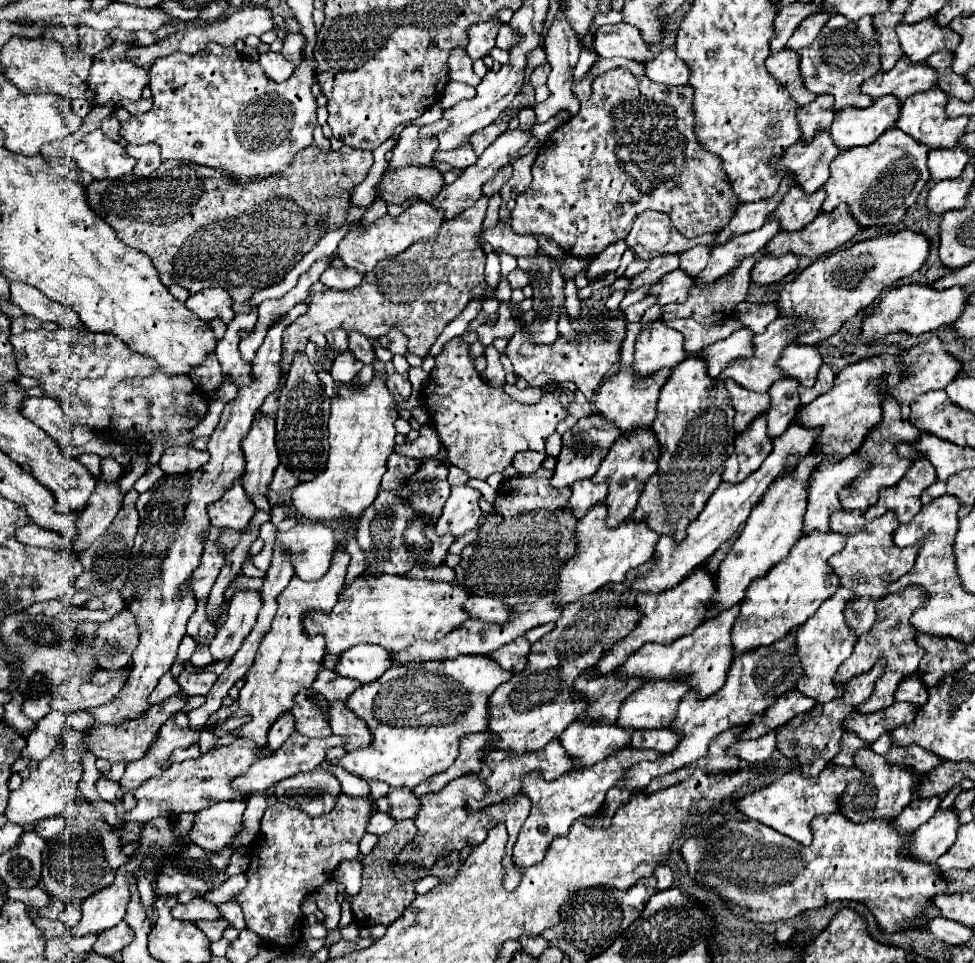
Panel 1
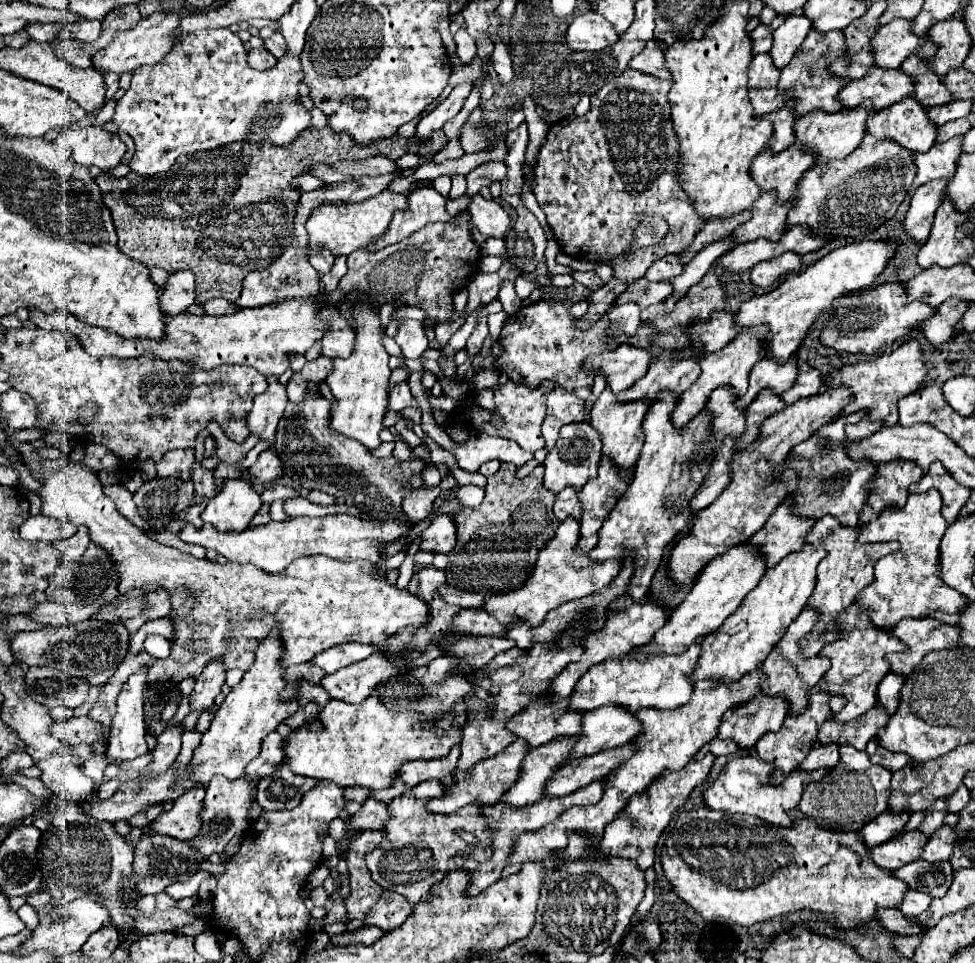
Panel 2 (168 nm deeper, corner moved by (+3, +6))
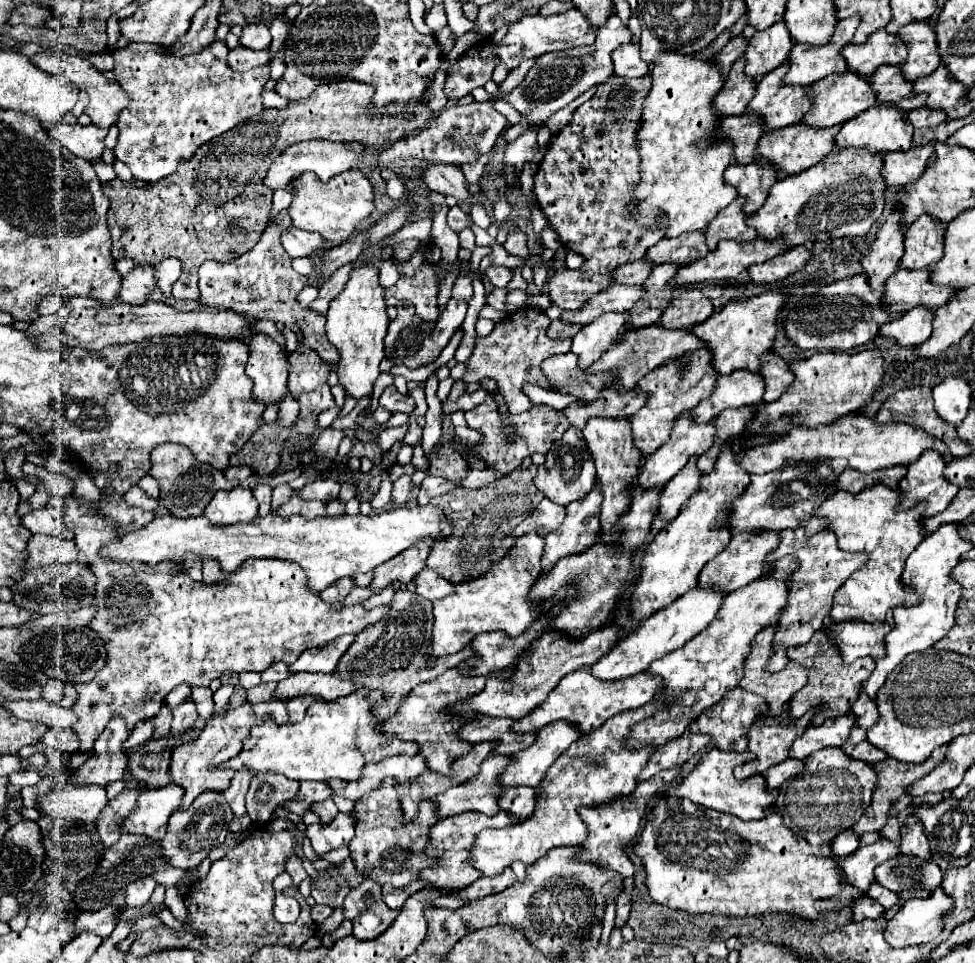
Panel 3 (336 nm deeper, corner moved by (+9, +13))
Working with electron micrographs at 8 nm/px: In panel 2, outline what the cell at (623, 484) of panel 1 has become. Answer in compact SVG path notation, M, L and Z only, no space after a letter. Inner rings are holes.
M602 456L598 466L598 476L590 478L590 482L580 490L582 500L582 528L578 550L586 552L598 544L598 530L602 528L608 514L614 510L616 502L626 492L630 478L634 476L634 468L618 470L614 462Z

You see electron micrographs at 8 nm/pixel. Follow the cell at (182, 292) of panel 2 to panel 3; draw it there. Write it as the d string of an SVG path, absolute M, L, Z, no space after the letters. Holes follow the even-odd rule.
M142 265L132 269L126 277L122 277L122 287L118 297L126 303L144 303L148 301L146 297L152 293L154 287L156 287L154 267Z

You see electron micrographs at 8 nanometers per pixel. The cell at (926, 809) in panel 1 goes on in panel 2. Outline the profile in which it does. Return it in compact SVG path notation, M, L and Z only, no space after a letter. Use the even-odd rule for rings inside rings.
M886 810L886 814L880 814L876 820L866 824L860 834L862 834L864 842L868 840L868 846L882 844L882 842L890 840L894 834L902 832L906 828L910 816L912 816L910 810L900 810L900 812Z

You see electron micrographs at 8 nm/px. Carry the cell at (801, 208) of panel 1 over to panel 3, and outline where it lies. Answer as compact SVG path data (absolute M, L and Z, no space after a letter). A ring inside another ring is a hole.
M738 197L734 203L720 209L716 219L712 219L712 223L706 227L704 235L706 235L706 245L710 251L722 239L734 239L738 243L756 239L756 231L746 225L748 215L742 211L742 205L744 205L744 199Z

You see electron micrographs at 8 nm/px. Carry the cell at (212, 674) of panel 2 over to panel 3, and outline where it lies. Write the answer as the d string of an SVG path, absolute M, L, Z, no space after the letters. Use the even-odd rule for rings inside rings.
M186 701L178 707L172 709L172 727L170 727L170 735L172 737L178 737L178 735L184 735L186 731L192 729L194 721L198 719L198 713L196 713L196 705L194 701Z

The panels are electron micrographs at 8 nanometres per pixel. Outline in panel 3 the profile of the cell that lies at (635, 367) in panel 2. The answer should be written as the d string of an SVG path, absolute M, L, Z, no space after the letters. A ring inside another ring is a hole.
M564 353L554 355L552 359L544 359L540 369L544 371L544 377L548 383L552 383L552 391L562 395L572 395L582 403L592 403L612 381L612 375L598 373L586 379L586 375L576 367L576 355Z

